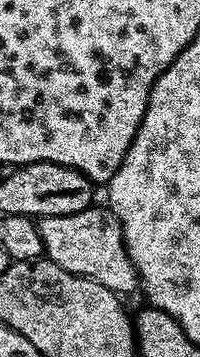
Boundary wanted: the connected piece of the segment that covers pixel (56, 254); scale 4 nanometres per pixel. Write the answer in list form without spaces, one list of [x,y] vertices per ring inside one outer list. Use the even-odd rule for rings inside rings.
[[[92,204],[86,210],[73,212],[69,216],[38,219],[43,253],[47,260],[60,265],[66,272],[103,284],[117,295],[128,296],[134,290],[136,293],[140,285],[139,276],[127,251],[121,224],[110,210],[99,206]]]

